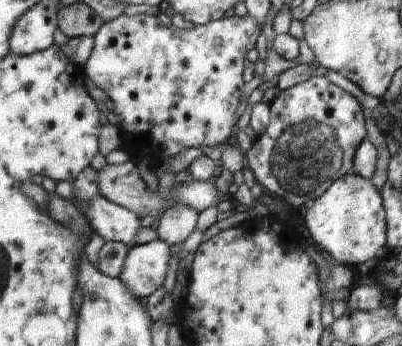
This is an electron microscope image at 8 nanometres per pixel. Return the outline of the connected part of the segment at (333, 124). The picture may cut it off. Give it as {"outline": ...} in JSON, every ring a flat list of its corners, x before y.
{"outline":[[327,76,312,77,309,81,300,82,299,85,292,86,291,89,285,89,283,92,275,92,275,97,269,100,270,108,270,123,266,131,260,136,255,138,253,147,249,149,245,154,245,164,250,168,255,180,259,186,263,186,267,192,283,198,287,204,293,204,293,206,307,206,309,208,316,198,319,198,321,194,329,188,329,185,336,181,338,178,349,175,353,172,353,157,357,147,367,138,365,130,365,117,361,106,355,97,350,93,341,89,339,86,334,85]]}

